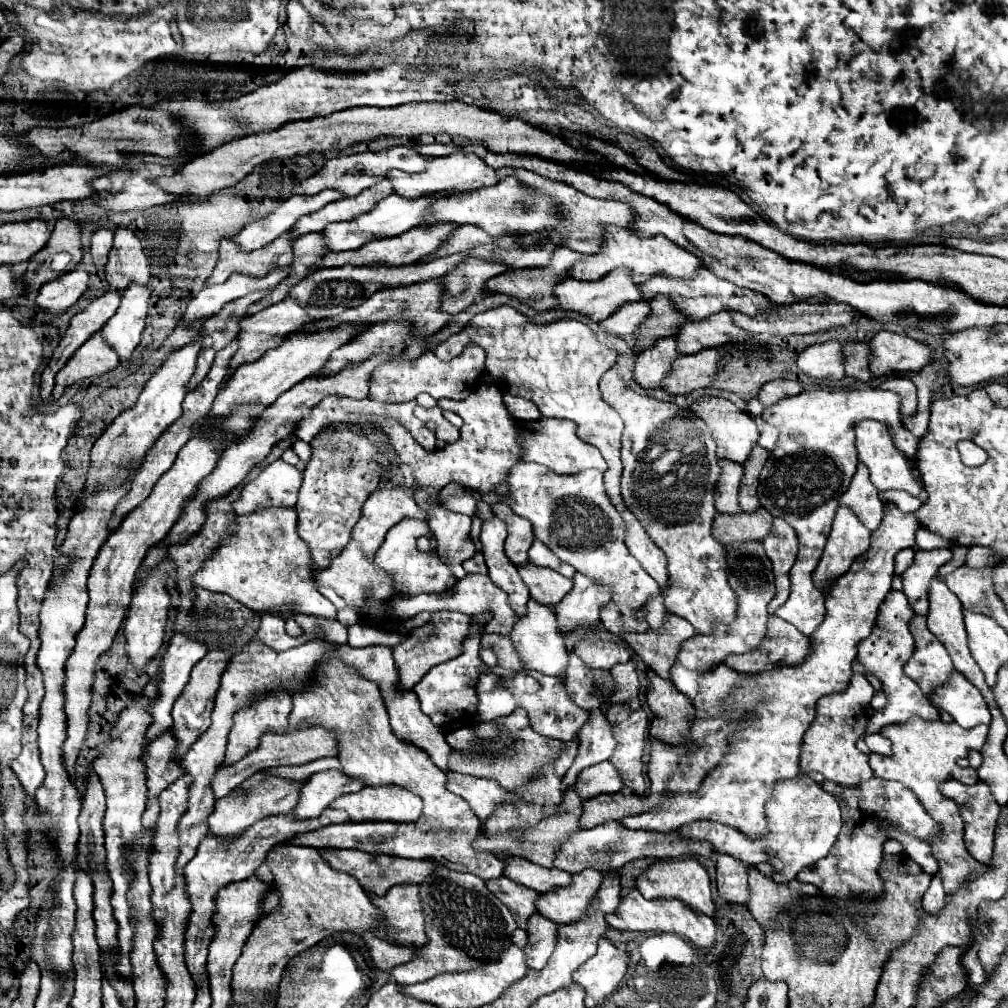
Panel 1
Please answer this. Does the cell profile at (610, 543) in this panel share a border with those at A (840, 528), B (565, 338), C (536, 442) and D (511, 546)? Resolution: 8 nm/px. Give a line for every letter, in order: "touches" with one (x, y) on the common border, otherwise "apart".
A: apart
B: touches (624, 534)
C: touches (559, 473)
D: touches (525, 520)

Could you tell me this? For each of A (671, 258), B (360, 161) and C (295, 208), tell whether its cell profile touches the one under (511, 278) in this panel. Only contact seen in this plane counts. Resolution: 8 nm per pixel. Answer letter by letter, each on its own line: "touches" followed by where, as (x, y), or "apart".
A: touches (578, 263)
B: apart
C: apart

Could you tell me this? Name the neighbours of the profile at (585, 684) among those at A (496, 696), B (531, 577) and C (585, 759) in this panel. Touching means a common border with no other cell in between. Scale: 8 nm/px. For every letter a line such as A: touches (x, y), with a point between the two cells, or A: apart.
A: apart
B: apart
C: touches (596, 708)

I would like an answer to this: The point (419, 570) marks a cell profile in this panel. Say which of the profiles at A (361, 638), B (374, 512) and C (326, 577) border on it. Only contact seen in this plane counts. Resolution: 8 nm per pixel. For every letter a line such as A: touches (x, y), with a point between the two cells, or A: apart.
A: apart
B: touches (396, 524)
C: touches (389, 572)

